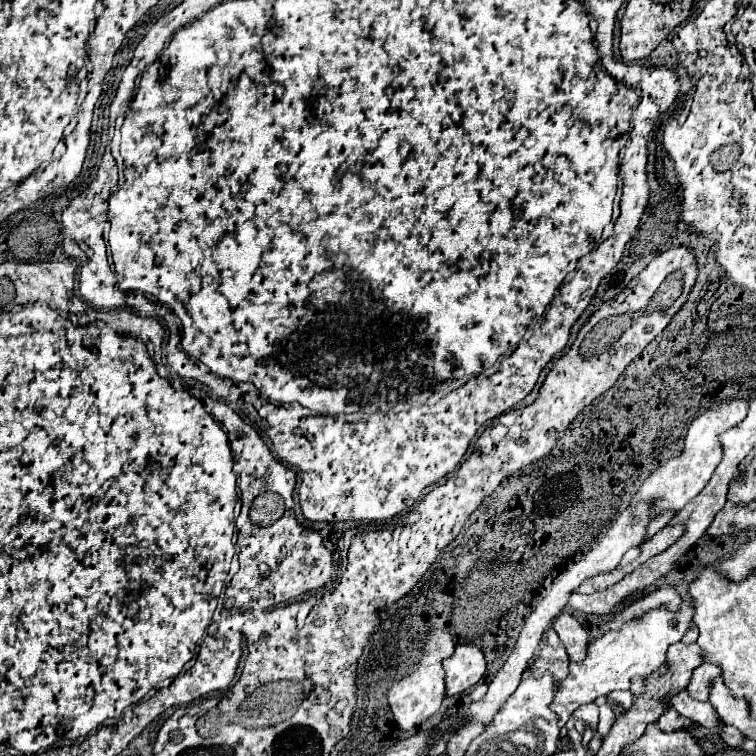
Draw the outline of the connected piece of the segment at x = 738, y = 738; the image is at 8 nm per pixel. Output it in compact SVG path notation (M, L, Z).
M721 720L721 733L720 737L722 740L732 747L741 747L742 738L744 734L742 734L737 728L733 726L723 724Z

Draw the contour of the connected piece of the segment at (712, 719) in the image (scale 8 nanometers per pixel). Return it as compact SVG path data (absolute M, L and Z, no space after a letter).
M684 690L684 692L676 694L676 696L670 700L670 706L676 708L682 716L690 718L692 722L698 722L698 724L710 728L712 732L716 732L718 716L716 716L716 712L714 712L714 708L712 708L710 702L696 702L696 700L692 700L692 698L686 694L686 690Z

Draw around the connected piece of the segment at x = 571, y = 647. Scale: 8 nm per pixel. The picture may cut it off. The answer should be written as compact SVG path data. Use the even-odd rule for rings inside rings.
M560 614L560 618L554 620L554 630L558 632L560 640L564 642L570 660L580 664L586 658L588 632L570 614Z

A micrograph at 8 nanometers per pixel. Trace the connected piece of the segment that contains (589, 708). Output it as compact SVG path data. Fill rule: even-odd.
M596 702L584 704L582 706L582 712L584 712L582 716L586 716L586 722L592 728L592 732L596 732L596 724L598 724L598 706L596 706Z

